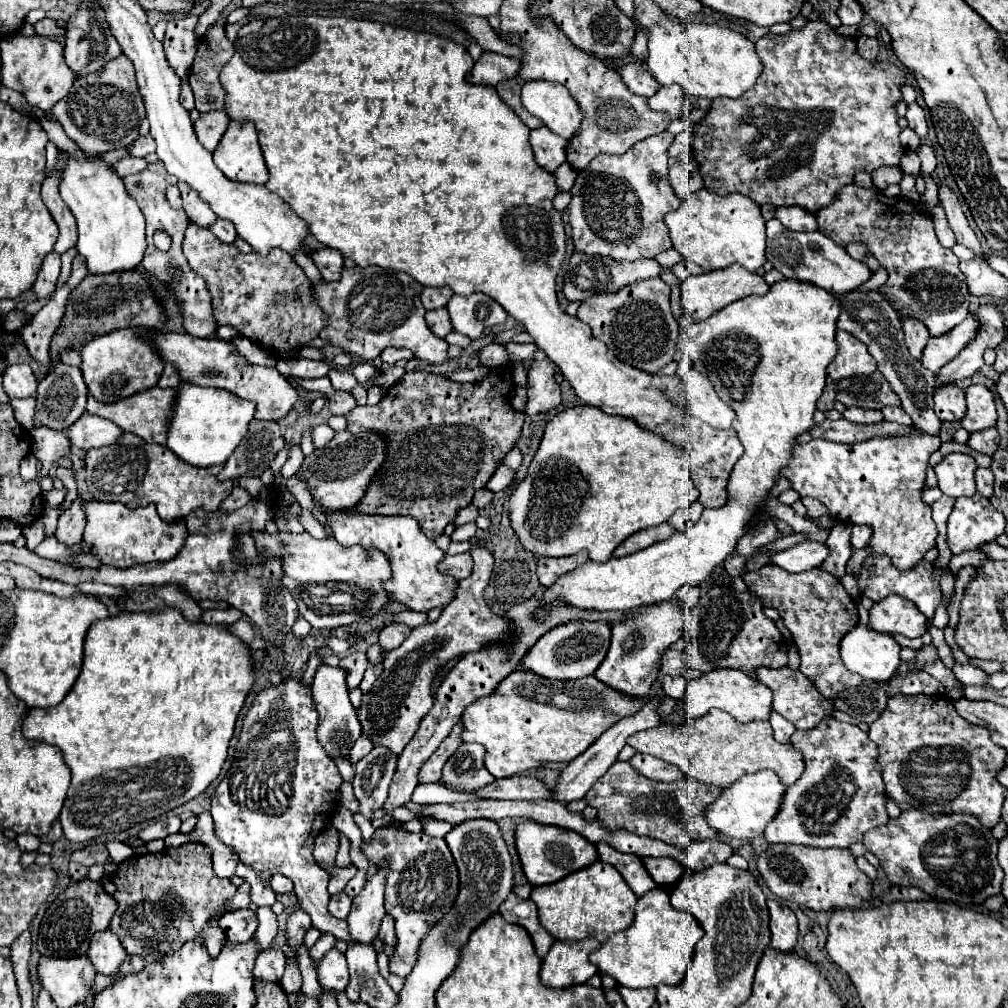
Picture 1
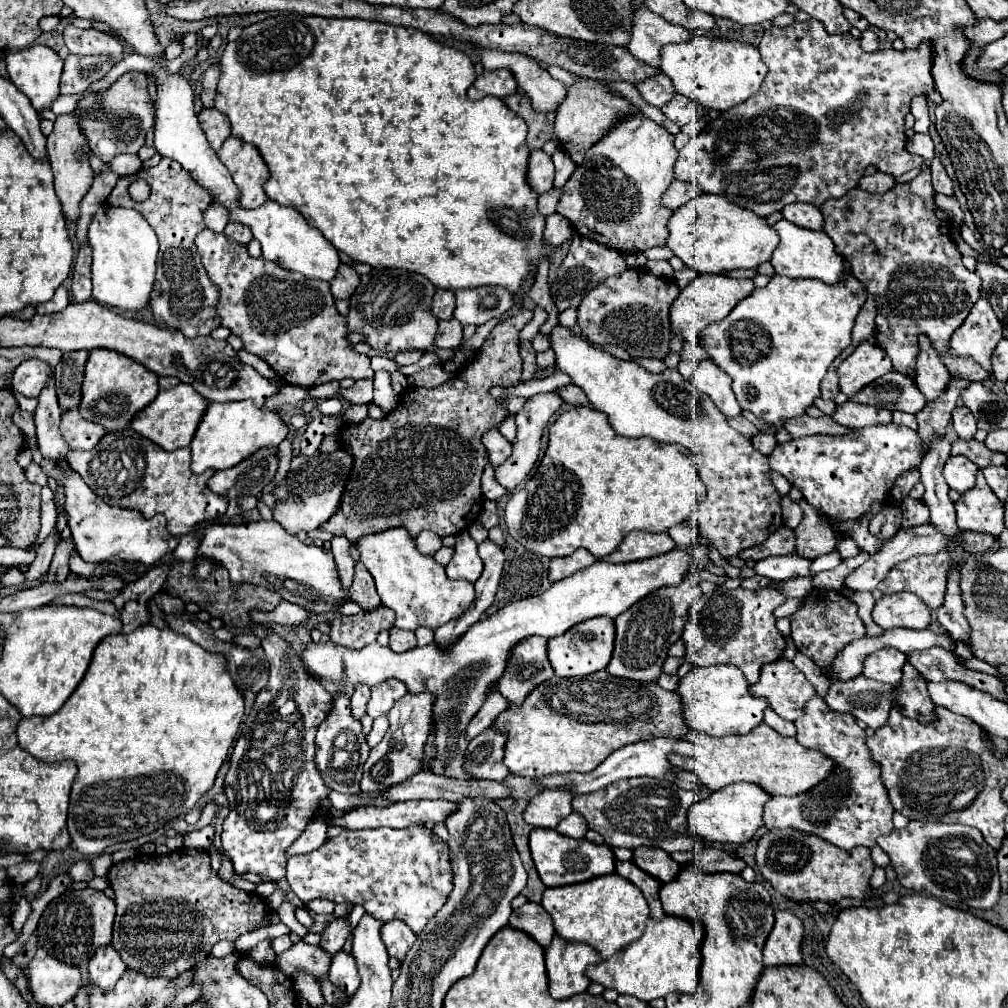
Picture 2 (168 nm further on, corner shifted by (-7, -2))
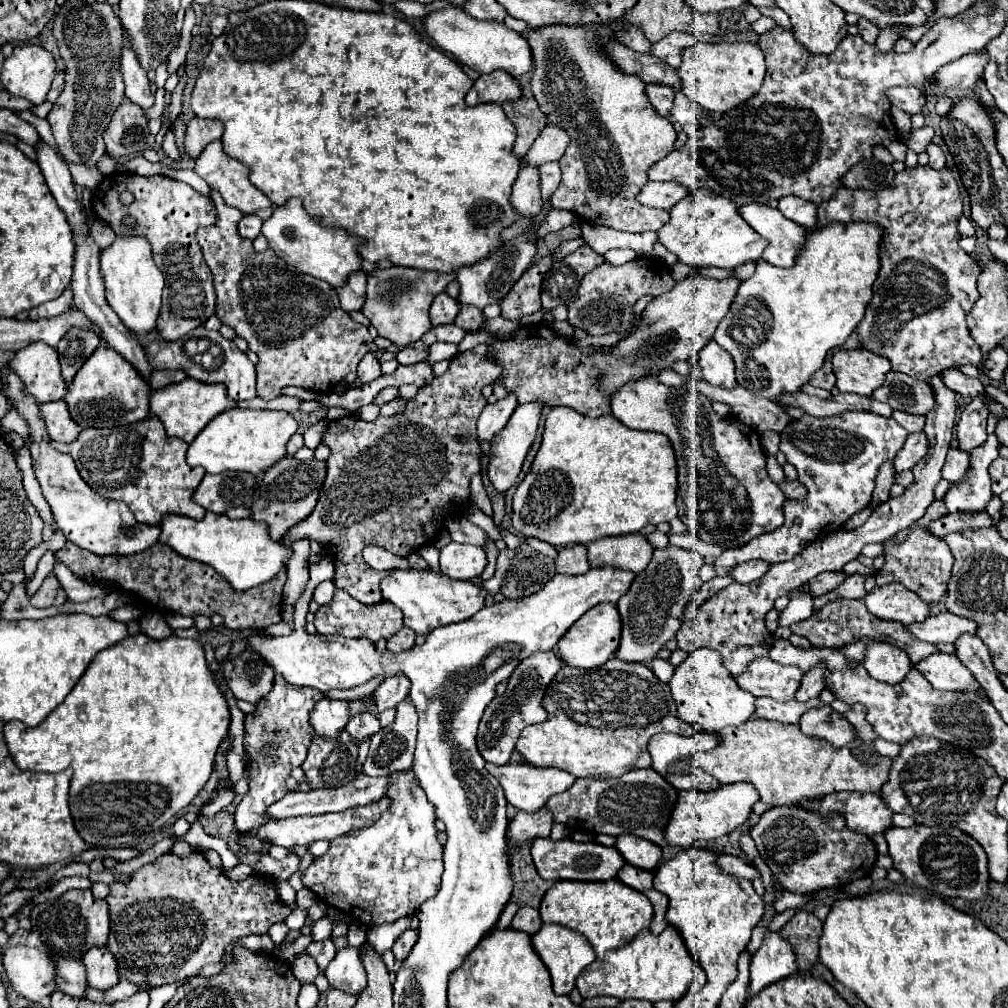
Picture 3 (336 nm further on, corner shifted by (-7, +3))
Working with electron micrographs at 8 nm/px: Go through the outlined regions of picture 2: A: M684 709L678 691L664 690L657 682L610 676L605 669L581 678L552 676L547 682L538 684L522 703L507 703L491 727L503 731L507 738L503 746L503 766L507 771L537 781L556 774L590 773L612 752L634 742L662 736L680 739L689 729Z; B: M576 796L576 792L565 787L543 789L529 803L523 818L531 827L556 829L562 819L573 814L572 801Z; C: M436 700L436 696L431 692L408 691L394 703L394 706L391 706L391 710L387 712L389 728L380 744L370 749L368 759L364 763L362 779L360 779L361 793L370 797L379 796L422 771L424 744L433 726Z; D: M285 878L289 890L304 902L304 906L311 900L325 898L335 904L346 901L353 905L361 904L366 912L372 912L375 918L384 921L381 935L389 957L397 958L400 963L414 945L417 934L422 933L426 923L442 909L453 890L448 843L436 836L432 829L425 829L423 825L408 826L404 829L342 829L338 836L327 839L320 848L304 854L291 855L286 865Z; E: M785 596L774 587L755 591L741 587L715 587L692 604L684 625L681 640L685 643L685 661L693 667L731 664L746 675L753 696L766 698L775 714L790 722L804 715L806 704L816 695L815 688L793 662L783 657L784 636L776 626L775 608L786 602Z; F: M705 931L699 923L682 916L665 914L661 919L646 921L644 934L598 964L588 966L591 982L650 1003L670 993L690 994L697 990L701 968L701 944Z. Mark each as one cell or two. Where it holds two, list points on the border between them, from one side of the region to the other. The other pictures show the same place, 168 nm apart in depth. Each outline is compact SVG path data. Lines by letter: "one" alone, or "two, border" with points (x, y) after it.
A: one
B: one
C: one
D: two, border (384, 923), (391, 919), (399, 919), (416, 934)
E: two, border (783, 657), (766, 663), (760, 669), (758, 679), (750, 684)
F: one

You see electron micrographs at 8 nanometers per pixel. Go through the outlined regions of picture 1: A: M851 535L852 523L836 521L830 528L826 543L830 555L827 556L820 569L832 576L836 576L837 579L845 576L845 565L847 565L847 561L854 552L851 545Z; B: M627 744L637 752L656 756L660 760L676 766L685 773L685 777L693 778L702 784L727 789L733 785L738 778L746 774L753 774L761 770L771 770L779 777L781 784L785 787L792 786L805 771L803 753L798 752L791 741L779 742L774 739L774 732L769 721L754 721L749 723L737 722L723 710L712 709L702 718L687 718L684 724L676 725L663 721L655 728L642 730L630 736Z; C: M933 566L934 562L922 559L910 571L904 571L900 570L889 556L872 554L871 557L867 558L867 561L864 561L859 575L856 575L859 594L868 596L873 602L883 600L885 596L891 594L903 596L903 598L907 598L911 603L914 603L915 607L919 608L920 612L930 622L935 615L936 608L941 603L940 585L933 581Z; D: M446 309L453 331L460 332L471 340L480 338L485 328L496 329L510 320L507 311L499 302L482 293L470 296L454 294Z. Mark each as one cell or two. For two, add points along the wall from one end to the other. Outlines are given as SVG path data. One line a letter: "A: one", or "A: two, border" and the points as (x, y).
A: one
B: one
C: one
D: one

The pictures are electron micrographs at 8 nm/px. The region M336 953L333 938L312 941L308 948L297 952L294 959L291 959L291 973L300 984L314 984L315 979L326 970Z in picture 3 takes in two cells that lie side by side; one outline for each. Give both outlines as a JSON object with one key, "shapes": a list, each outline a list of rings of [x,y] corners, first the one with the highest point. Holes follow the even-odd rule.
{"shapes":[[[[327,938],[322,941],[312,941],[305,950],[312,956],[321,972],[326,970],[326,966],[330,964],[330,961],[334,959],[337,953],[333,938]]],[[[306,950],[297,952],[294,959],[291,959],[290,964],[291,973],[294,974],[300,984],[314,984],[315,979],[321,975],[317,963]]]]}

